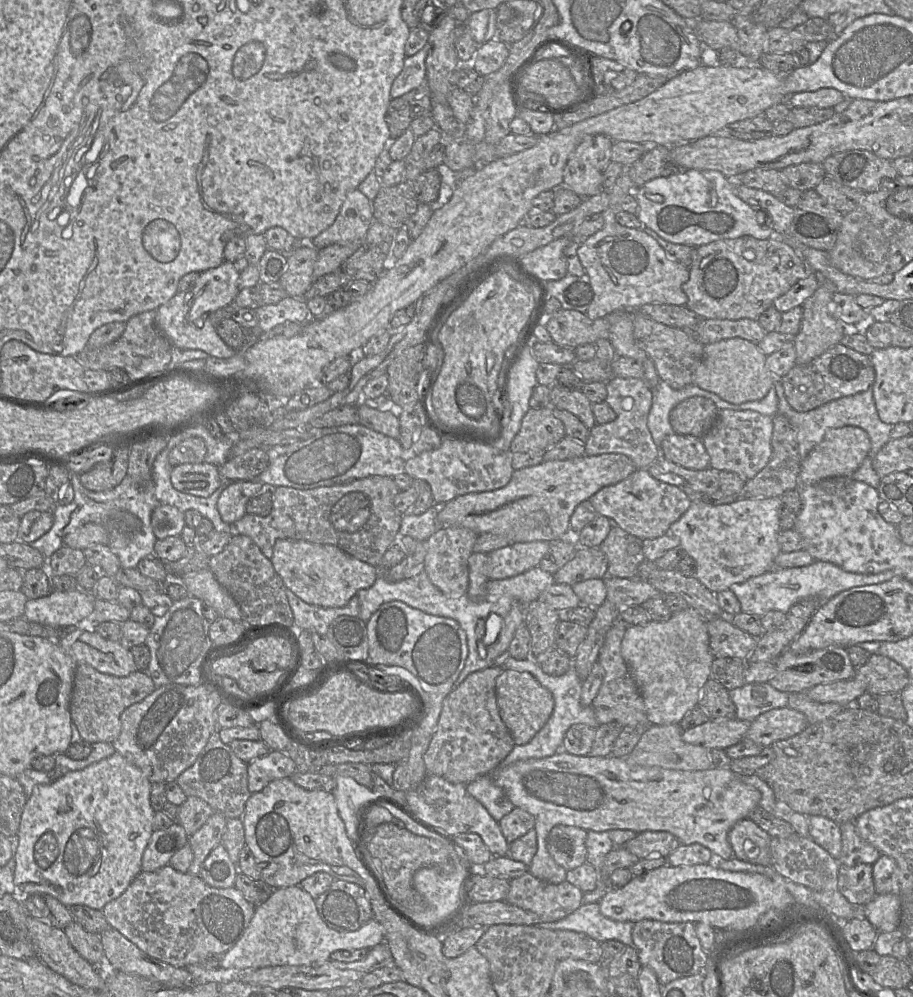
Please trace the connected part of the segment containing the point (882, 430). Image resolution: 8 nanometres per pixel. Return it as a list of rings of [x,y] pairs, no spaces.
[[[775,380],[774,386],[778,397],[778,413],[786,416],[797,431],[800,465],[801,461],[809,454],[809,452],[822,441],[825,433],[828,430],[833,428],[841,428],[844,426],[859,427],[863,429],[869,436],[870,450],[860,467],[854,473],[852,473],[850,477],[853,480],[864,482],[875,489],[879,486],[881,479],[873,469],[872,461],[879,450],[890,440],[893,425],[884,423],[879,418],[873,398],[872,387],[855,395],[830,401],[810,411],[798,412],[794,410],[786,400],[781,381]]]

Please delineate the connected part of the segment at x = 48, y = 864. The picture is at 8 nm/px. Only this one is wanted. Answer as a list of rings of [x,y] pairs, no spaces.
[[[115,752],[108,758],[93,763],[82,770],[69,771],[61,778],[50,784],[39,784],[33,789],[31,796],[24,806],[17,833],[17,850],[15,853],[14,884],[16,895],[28,897],[36,893],[46,893],[59,900],[66,907],[85,905],[101,910],[110,902],[118,898],[131,884],[134,878],[142,871],[142,856],[154,831],[153,819],[155,811],[150,803],[151,782],[136,766],[128,762],[121,754]]]

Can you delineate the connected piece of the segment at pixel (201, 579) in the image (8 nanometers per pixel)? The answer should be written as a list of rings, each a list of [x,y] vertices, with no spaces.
[[[207,567],[181,575],[188,595],[200,599],[204,604],[213,607],[218,617],[233,621],[243,621],[239,605],[230,593],[217,581]]]

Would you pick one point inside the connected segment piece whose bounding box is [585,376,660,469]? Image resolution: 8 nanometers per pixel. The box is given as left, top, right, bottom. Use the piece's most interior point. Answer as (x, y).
(631, 399)

